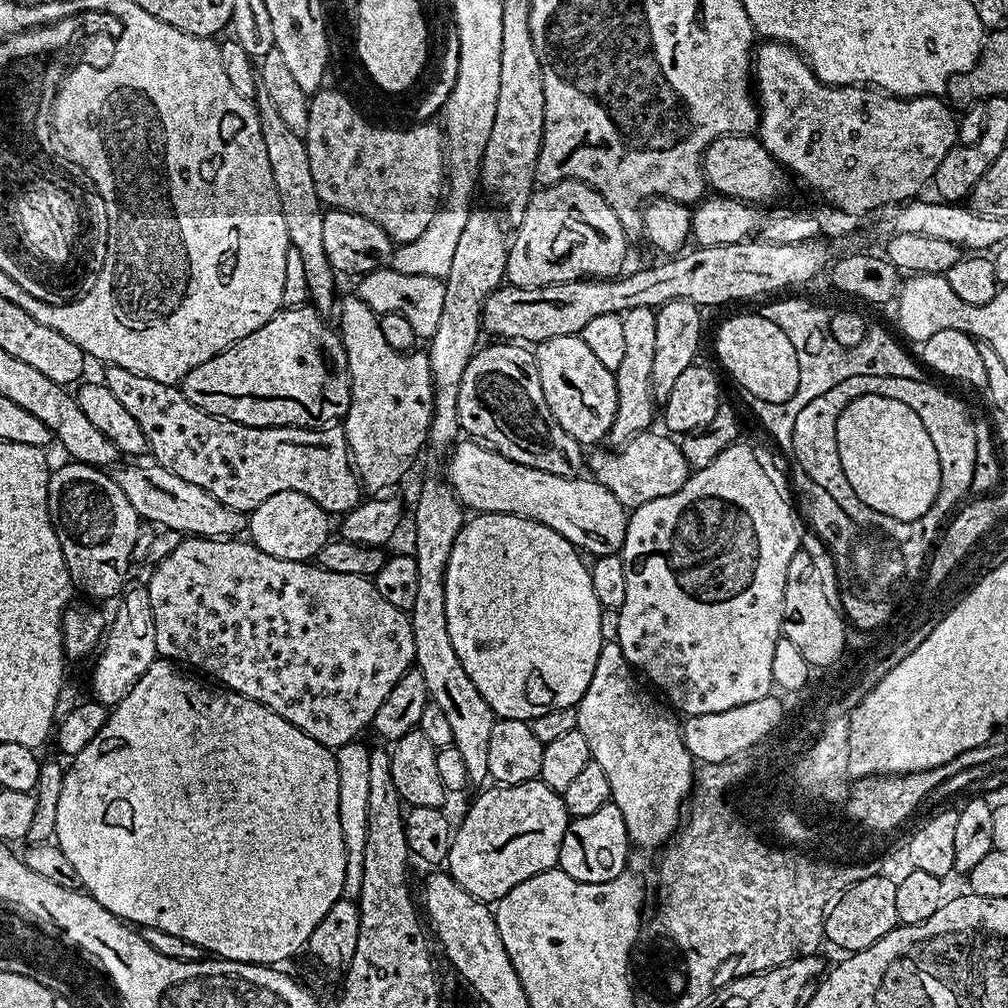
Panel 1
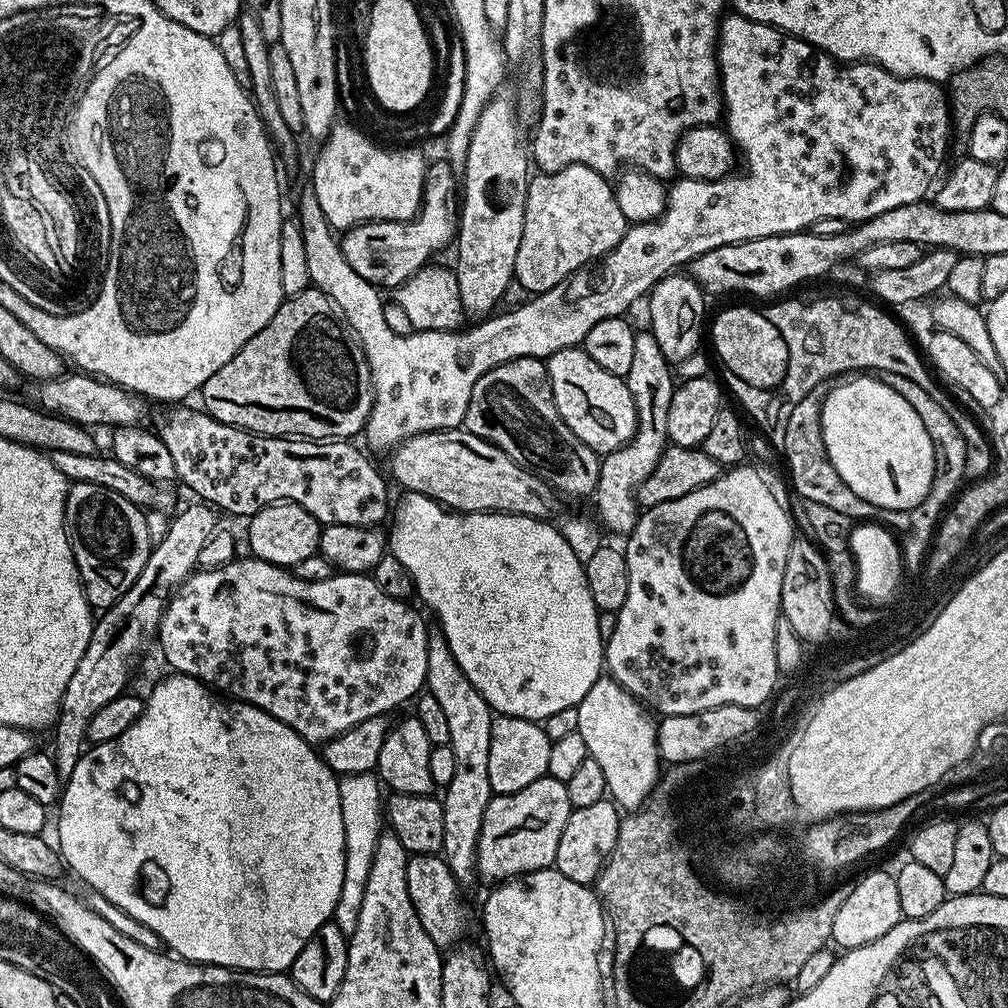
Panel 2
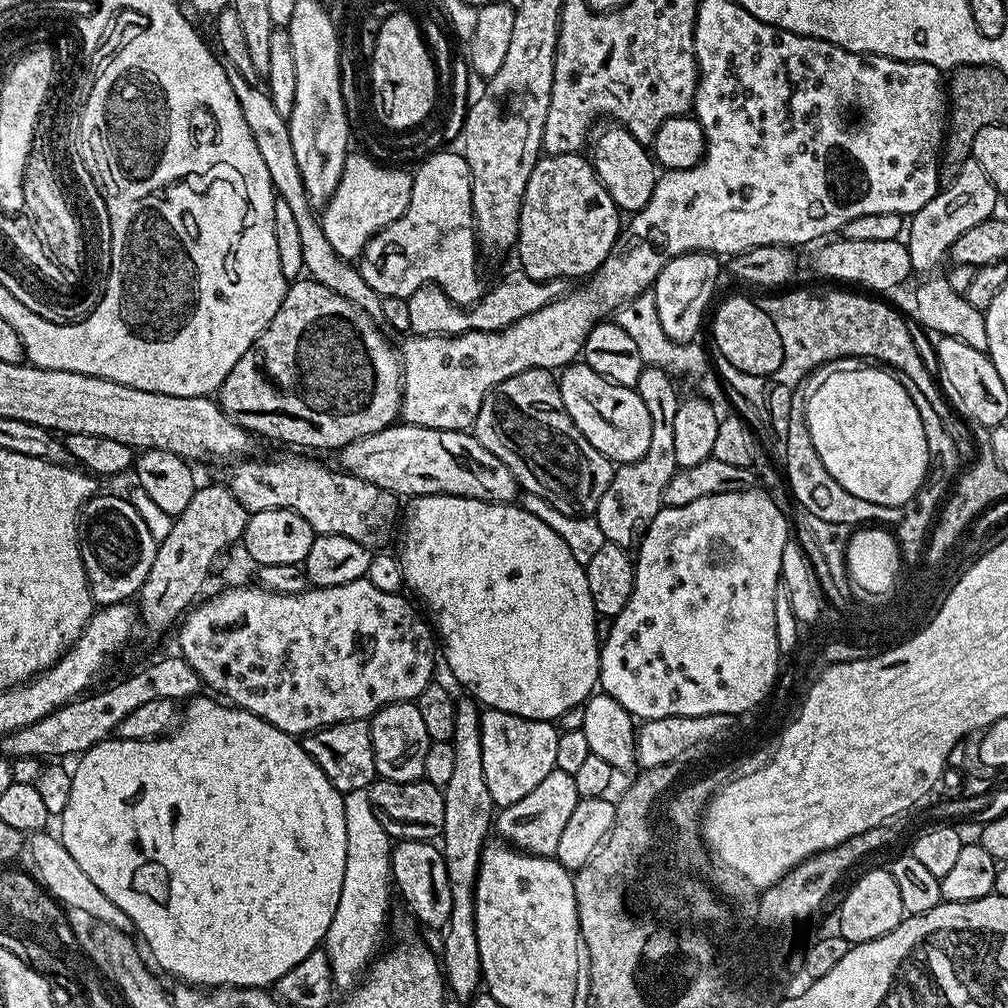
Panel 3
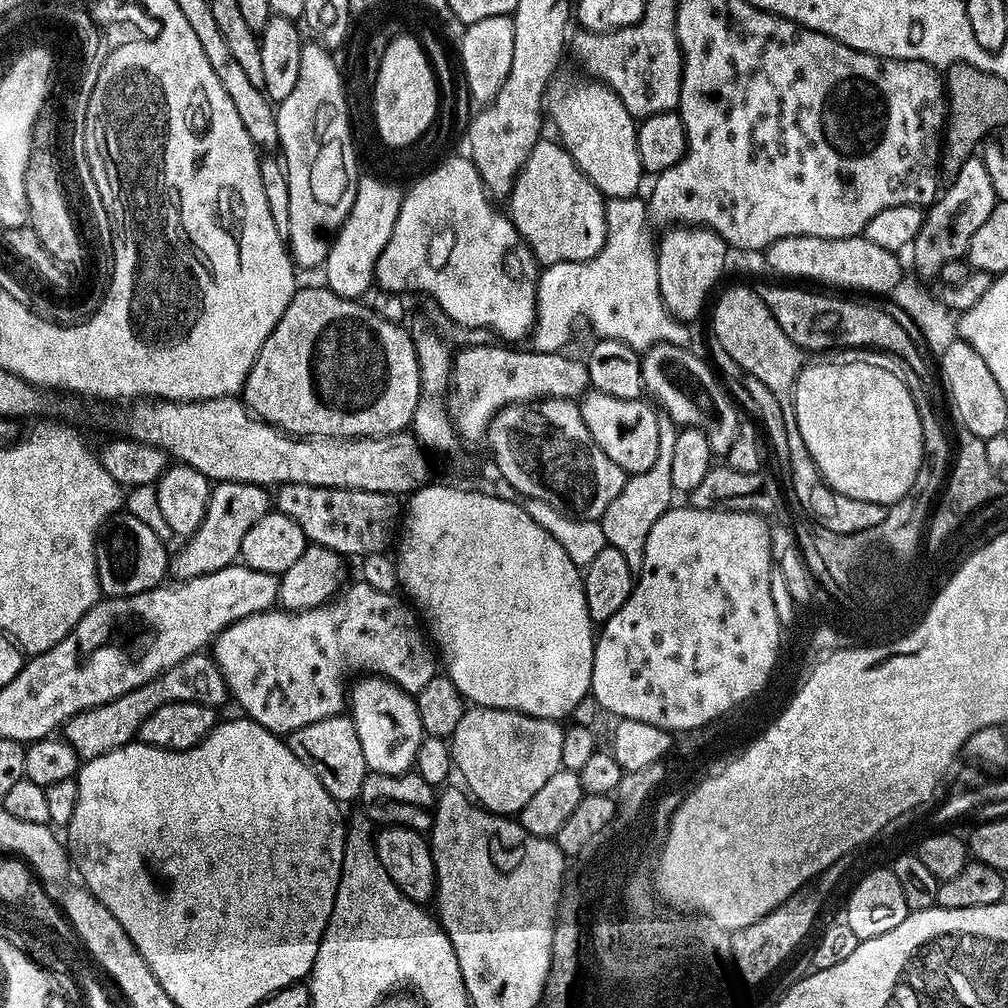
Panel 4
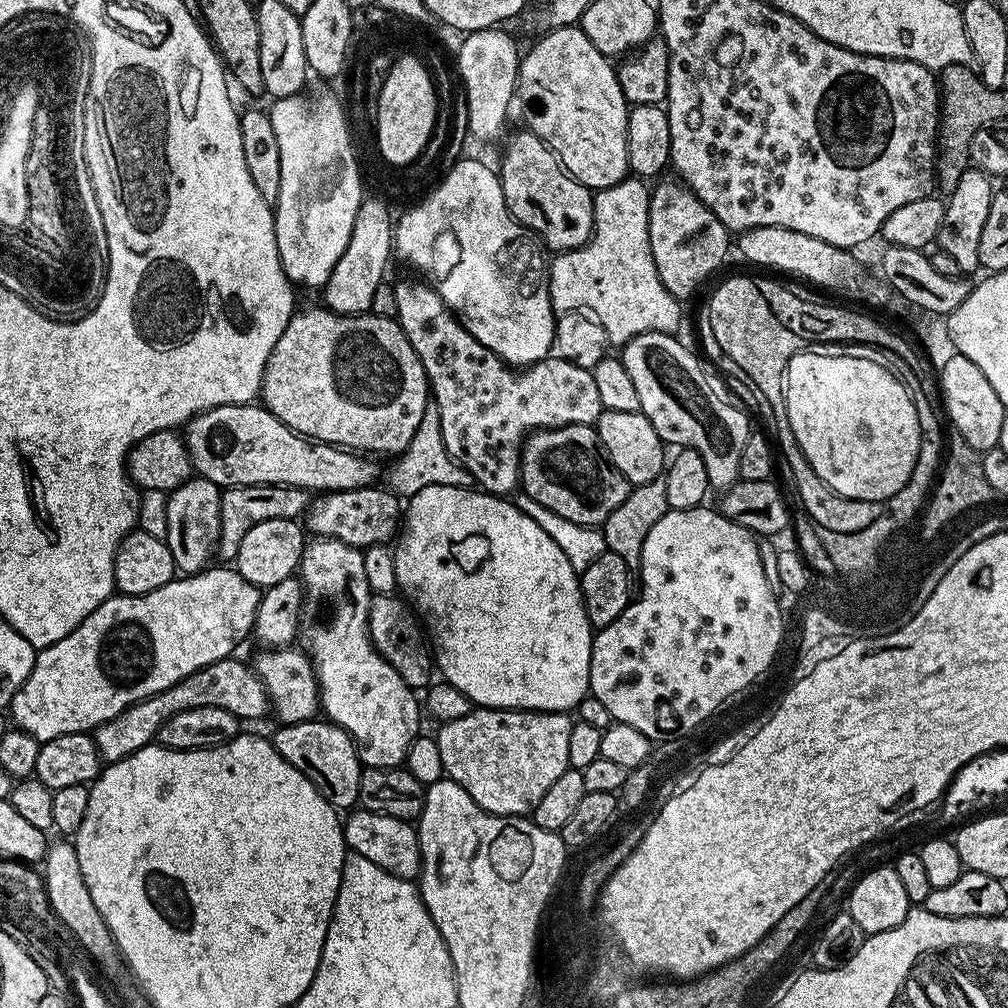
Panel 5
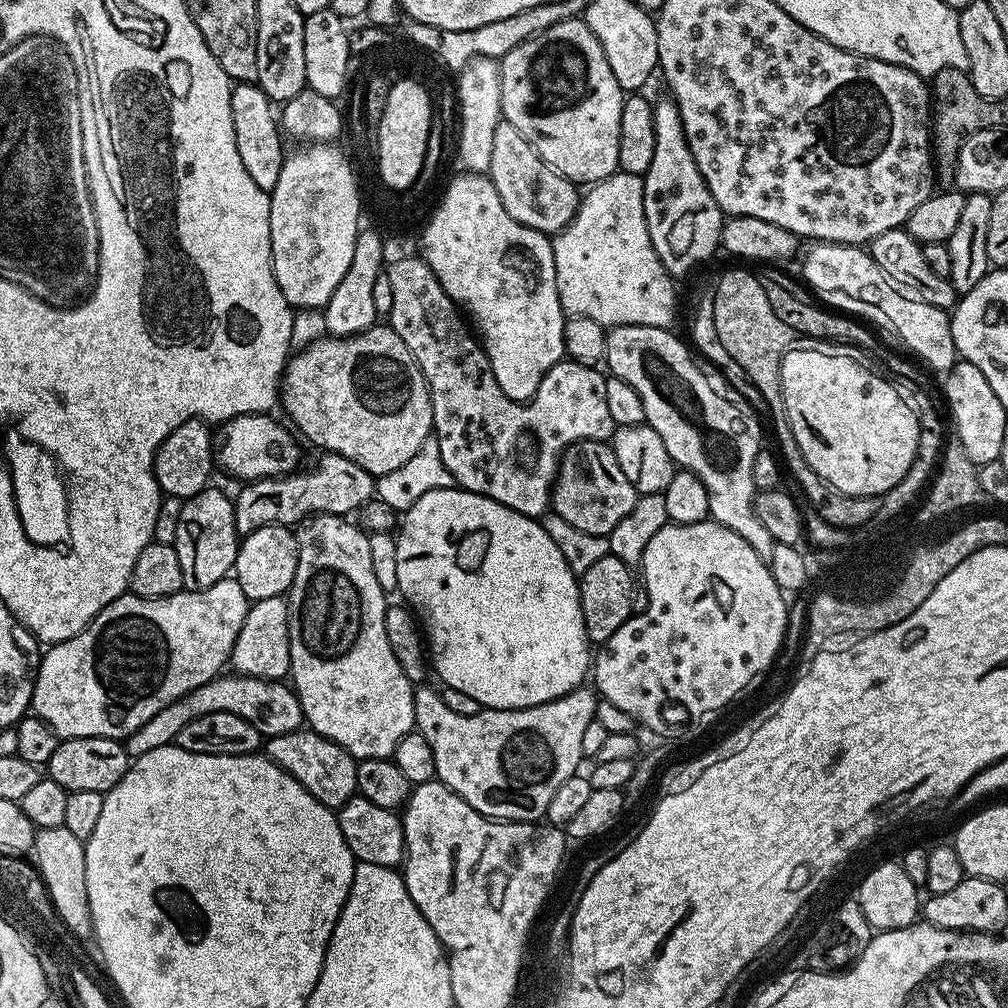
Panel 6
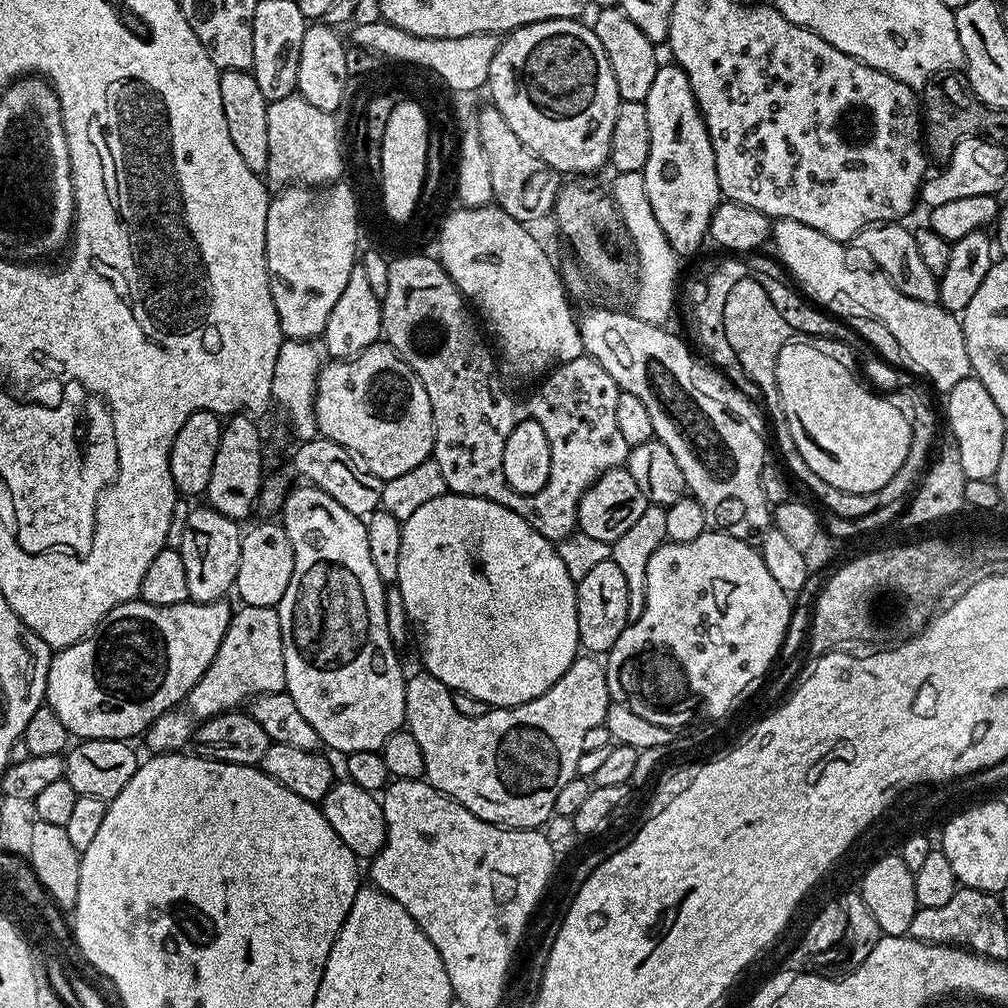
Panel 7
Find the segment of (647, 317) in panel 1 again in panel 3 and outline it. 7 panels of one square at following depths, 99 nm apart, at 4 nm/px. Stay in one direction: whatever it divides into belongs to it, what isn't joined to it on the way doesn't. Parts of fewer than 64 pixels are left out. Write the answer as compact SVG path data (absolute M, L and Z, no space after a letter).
M646 366L638 378L635 390L646 402L646 410L650 410L650 450L629 464L619 465L612 473L610 486L606 494L598 502L594 517L602 528L607 543L617 544L629 550L635 549L640 539L646 534L650 522L665 507L664 491L670 478L678 471L674 458L674 414L678 414L678 406L682 399L676 393L677 381L663 368Z

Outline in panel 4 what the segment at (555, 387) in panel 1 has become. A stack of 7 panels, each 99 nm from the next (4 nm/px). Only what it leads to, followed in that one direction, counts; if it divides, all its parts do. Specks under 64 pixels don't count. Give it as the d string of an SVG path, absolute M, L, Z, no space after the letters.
M589 390L579 405L586 430L590 430L594 442L598 442L610 462L617 464L625 474L650 470L650 466L654 466L654 458L658 458L658 412L647 399L610 398L610 394Z

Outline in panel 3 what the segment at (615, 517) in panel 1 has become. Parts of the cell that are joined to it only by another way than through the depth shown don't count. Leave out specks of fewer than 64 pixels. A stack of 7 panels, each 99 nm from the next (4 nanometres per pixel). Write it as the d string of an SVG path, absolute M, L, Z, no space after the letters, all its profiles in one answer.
M397 422L378 430L378 434L366 434L366 438L350 442L339 449L338 456L343 471L374 482L374 486L382 486L382 490L395 492L400 498L461 496L491 504L511 504L518 496L514 474L510 474L502 458L494 458L468 430L455 432Z

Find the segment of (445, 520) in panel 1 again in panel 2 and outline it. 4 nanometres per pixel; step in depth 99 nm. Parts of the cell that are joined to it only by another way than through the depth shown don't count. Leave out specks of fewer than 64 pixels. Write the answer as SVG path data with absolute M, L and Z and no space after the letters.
M439 630L429 631L426 666L426 692L442 705L442 711L446 713L446 726L450 730L448 745L454 750L454 779L448 784L452 804L450 800L450 814L446 818L442 837L442 855L461 889L468 890L478 880L476 851L482 830L482 816L486 814L486 806L494 795L490 786L490 730L494 713L486 698L478 694L470 678L462 674L443 632Z

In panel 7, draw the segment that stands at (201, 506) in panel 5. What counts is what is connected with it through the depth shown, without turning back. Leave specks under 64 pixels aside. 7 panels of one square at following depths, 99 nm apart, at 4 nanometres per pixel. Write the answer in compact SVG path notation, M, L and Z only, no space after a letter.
M211 506L196 508L184 520L184 529L180 532L178 551L182 566L186 566L186 586L188 595L196 603L222 600L233 591L238 574L238 558L242 528L239 523L226 514L214 510Z

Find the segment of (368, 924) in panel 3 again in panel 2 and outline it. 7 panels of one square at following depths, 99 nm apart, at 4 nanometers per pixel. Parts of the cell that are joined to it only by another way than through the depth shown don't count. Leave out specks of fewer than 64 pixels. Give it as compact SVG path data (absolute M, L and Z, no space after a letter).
M375 771L350 774L339 777L338 794L342 802L342 830L344 831L344 873L342 874L342 894L338 894L334 923L345 934L352 933L358 926L358 916L362 910L363 895L366 894L366 880L370 874L370 862L374 862L374 846L384 828L386 804L380 800L381 781Z

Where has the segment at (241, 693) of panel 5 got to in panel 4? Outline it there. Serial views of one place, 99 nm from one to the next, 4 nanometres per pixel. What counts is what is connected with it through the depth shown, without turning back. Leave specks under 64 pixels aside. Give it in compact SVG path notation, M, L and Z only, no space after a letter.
M196 652L193 656L182 658L178 666L170 666L158 678L122 694L122 698L114 698L114 702L106 702L102 706L94 706L82 714L74 714L62 729L63 739L80 756L81 761L102 758L102 754L110 754L110 750L118 750L122 746L136 740L136 732L161 706L170 702L198 702L214 709L221 707L223 700L229 699L228 687L222 678L222 670L212 661L211 655Z

